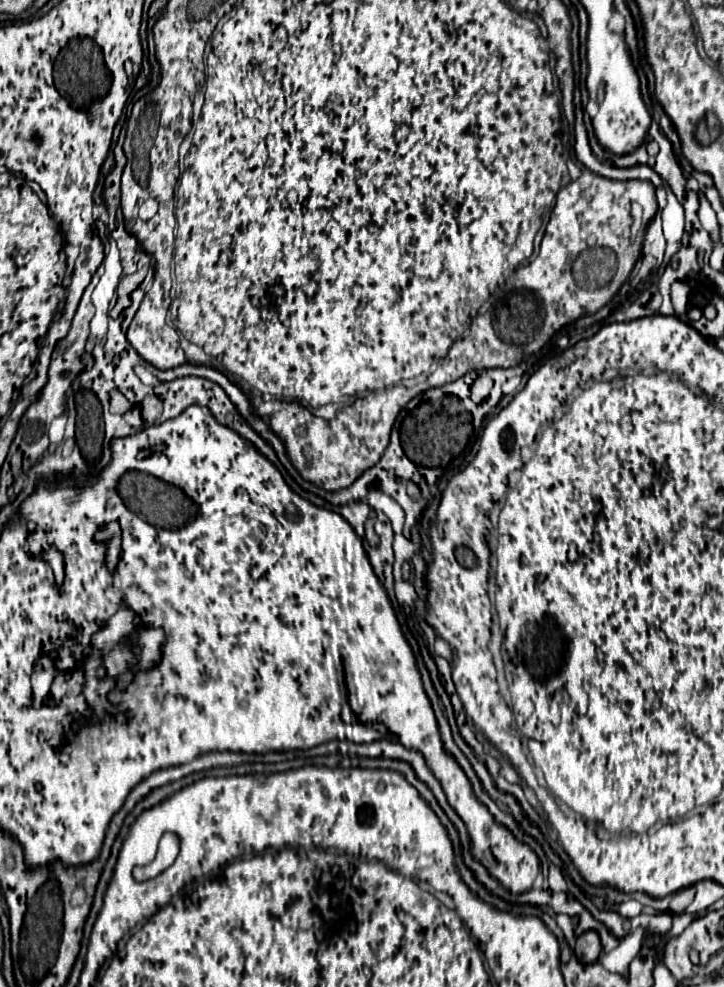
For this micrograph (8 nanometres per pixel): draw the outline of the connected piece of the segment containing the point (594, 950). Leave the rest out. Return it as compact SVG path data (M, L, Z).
M587 930L583 932L579 938L577 938L577 944L575 944L575 954L577 958L583 962L583 964L591 964L597 960L601 952L601 940L597 936L595 930Z

